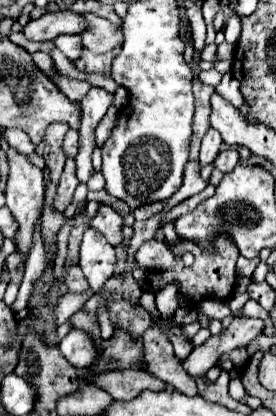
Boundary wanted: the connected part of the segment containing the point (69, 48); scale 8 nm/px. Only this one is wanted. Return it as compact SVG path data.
M60 34L52 40L56 44L58 50L62 50L68 58L80 58L80 52L82 52L82 40L78 34Z

